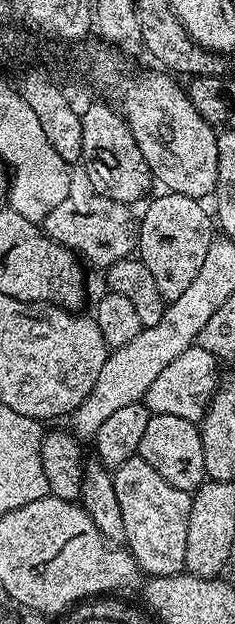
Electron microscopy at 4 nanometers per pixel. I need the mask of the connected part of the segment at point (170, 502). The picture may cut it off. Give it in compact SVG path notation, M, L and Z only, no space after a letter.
M139 456L127 459L118 469L112 470L115 483L115 495L119 498L119 508L123 511L124 544L137 561L138 570L149 577L162 577L186 572L186 548L188 515L191 514L192 496L187 491L179 491L179 487L171 487L151 463Z

